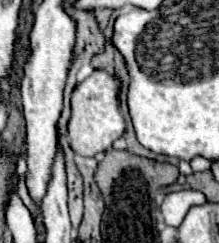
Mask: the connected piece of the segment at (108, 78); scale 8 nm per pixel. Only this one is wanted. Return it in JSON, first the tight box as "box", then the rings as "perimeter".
{"box":[68,70,124,156],"perimeter":[[[94,70],[84,82],[80,82],[72,92],[72,116],[68,122],[70,148],[80,156],[94,156],[112,148],[112,142],[124,134],[124,118],[116,104],[118,80],[106,70]]]}

